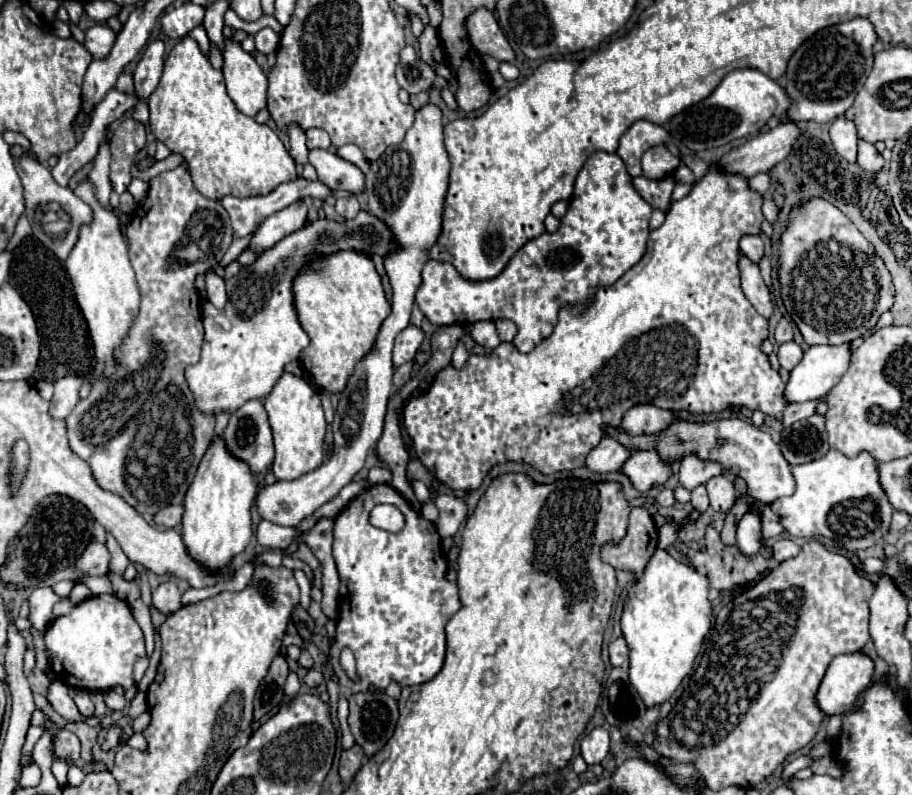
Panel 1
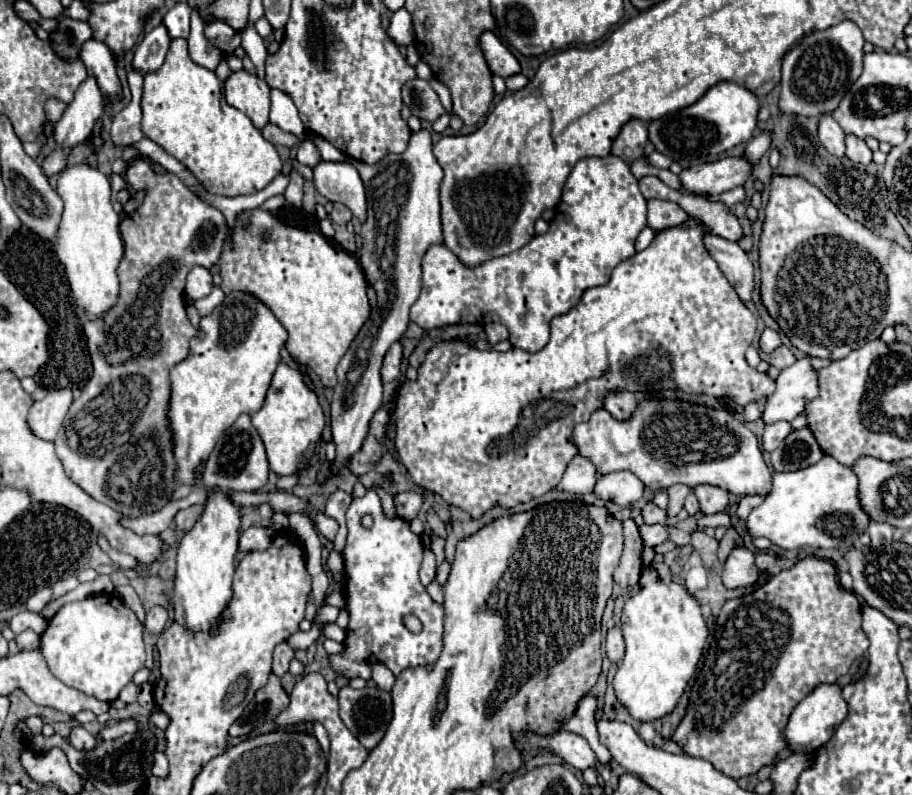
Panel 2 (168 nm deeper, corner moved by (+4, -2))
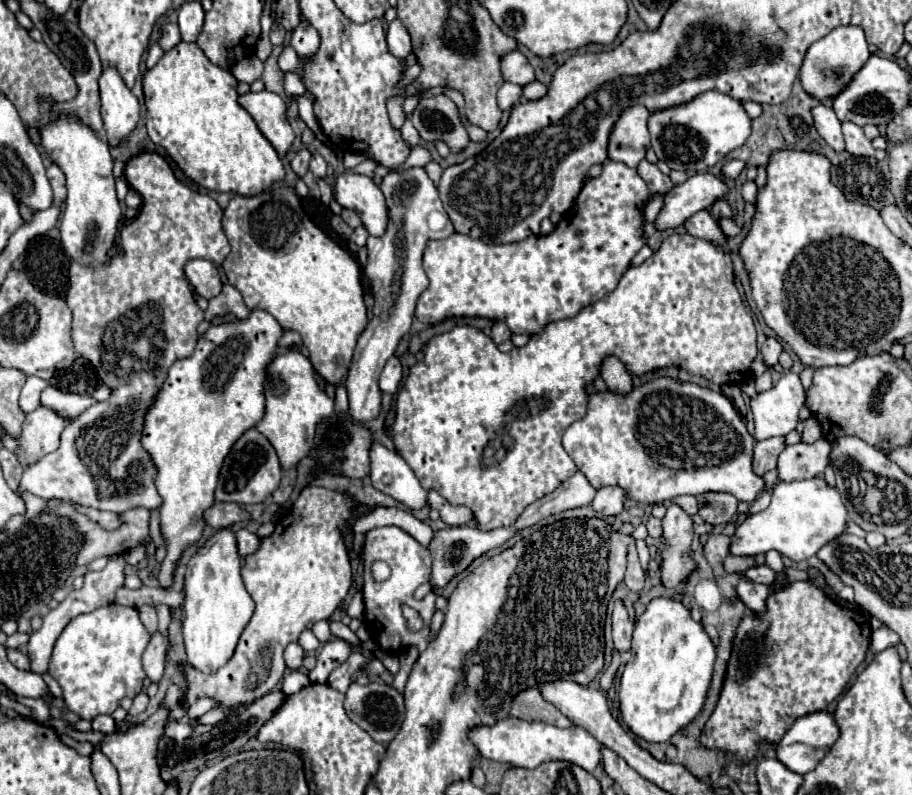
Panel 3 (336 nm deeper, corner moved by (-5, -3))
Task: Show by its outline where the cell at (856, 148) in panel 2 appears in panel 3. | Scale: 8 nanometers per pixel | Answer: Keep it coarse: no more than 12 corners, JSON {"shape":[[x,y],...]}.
{"shape":[[842,124],[846,150],[852,156],[874,156],[860,126]]}

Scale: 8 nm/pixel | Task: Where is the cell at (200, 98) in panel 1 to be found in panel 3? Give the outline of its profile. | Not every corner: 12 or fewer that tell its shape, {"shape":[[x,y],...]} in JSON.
{"shape":[[180,42],[142,78],[146,128],[212,192],[284,166],[238,80]]}

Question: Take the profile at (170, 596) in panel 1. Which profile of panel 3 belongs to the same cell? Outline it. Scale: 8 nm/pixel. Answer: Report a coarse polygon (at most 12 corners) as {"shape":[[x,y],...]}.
{"shape":[[150,638],[142,668],[152,682],[160,682],[166,660],[166,638]]}

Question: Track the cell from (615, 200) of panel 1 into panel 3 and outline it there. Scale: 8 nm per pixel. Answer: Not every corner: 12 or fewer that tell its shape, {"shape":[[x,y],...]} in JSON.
{"shape":[[606,160],[554,232],[430,240],[414,312],[532,336],[616,288],[648,188]]}

